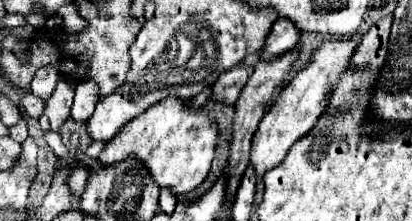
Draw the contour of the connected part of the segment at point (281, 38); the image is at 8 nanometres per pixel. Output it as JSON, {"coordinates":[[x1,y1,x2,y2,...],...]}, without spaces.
{"coordinates":[[280,17,272,25,272,31,264,43,262,59,274,59,274,57,294,49,298,39,300,39,300,29,288,17]]}

